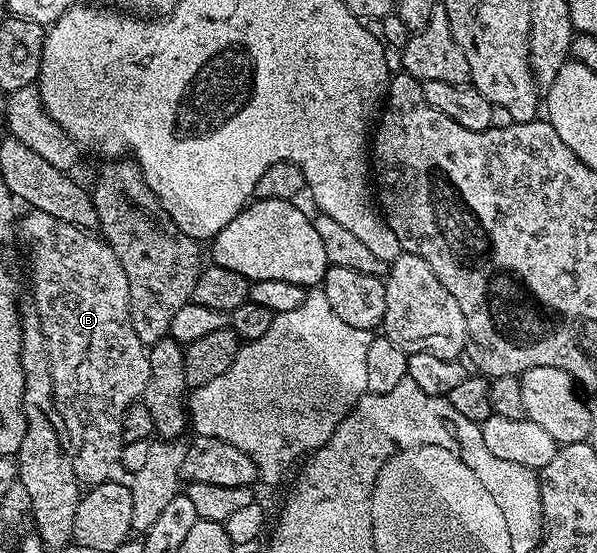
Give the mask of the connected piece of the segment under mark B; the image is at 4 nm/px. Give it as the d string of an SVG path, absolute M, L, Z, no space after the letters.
M31 209L21 217L21 233L27 236L27 245L31 248L31 289L35 292L33 304L35 310L39 312L41 319L41 331L47 340L49 347L49 363L51 364L51 378L53 379L53 395L55 396L55 406L63 420L63 433L65 434L65 444L71 455L73 471L77 479L84 486L90 487L102 481L112 480L113 471L116 472L119 465L119 453L122 451L124 443L121 435L121 423L125 411L134 401L142 398L145 391L145 383L149 383L149 359L147 358L148 346L137 339L137 331L133 331L133 319L129 315L129 279L125 279L125 271L121 268L121 263L117 255L107 246L102 236L94 232L77 227L73 223L65 223L62 219L53 219L53 215L45 215L45 211Z

